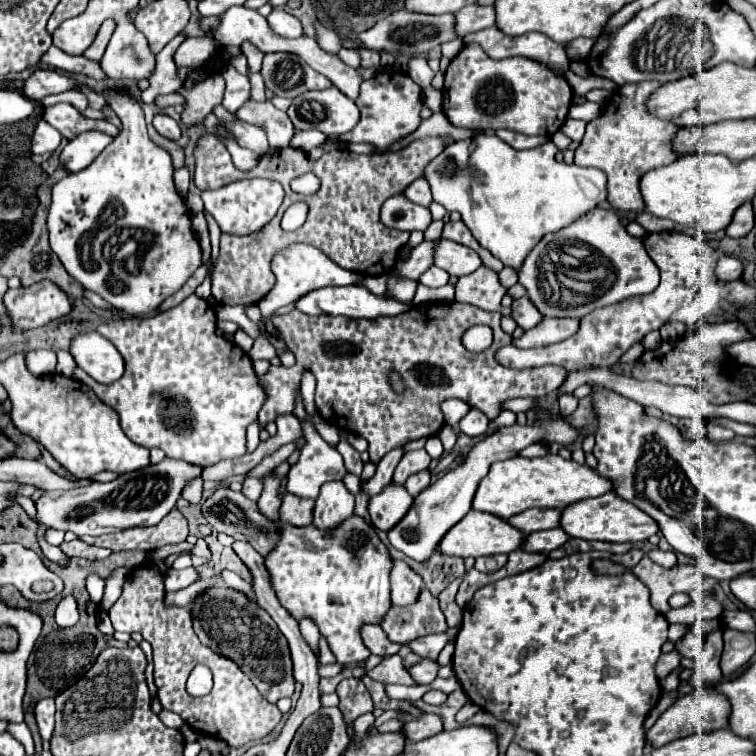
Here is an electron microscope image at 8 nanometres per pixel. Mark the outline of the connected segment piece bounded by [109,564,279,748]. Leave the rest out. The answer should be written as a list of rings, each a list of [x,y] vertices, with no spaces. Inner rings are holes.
[[[147,564],[133,568],[133,572],[125,578],[119,600],[109,608],[109,618],[115,630],[129,634],[139,632],[153,646],[155,684],[159,688],[161,706],[177,712],[199,734],[223,740],[233,748],[241,748],[253,740],[265,738],[279,724],[279,708],[269,704],[261,692],[257,692],[249,676],[245,676],[233,660],[217,656],[217,652],[199,642],[193,632],[193,616],[189,608],[165,606],[165,584],[161,572]],[[195,664],[205,664],[213,672],[213,690],[203,698],[193,698],[185,690],[185,682]]]

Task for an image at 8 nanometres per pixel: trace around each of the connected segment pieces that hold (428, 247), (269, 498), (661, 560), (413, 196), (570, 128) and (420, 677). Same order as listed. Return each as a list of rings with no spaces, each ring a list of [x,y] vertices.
[[[437,240],[423,242],[417,248],[411,250],[409,262],[397,262],[395,272],[405,278],[419,278],[429,266],[433,266],[433,248],[437,246]]]
[[[263,476],[263,494],[257,502],[259,510],[277,522],[281,530],[281,542],[265,558],[267,570],[273,576],[273,588],[279,602],[295,616],[311,618],[317,622],[321,634],[329,640],[329,646],[343,666],[363,662],[369,658],[369,650],[361,640],[361,623],[380,623],[391,606],[390,580],[391,556],[385,544],[379,540],[373,526],[365,524],[363,518],[351,516],[335,532],[333,540],[327,542],[323,532],[313,524],[295,528],[279,520],[281,480],[277,476]]]
[[[659,548],[649,552],[649,558],[653,558],[657,564],[661,564],[663,568],[673,568],[673,564],[677,564],[677,558],[673,552],[663,552]]]
[[[419,178],[419,180],[415,180],[413,184],[409,184],[407,186],[407,190],[403,192],[409,200],[413,200],[413,202],[417,202],[417,204],[421,204],[421,206],[429,206],[431,204],[431,190],[429,190],[429,182],[425,180],[425,178]]]
[[[567,120],[565,124],[563,124],[563,132],[573,140],[573,142],[579,142],[581,138],[583,138],[583,134],[585,134],[585,122],[583,120]]]
[[[421,660],[419,664],[415,664],[409,672],[413,676],[413,680],[417,684],[429,684],[437,678],[437,662],[431,662],[431,660]]]

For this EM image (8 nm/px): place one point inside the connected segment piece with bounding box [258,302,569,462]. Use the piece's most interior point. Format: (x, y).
(350, 359)

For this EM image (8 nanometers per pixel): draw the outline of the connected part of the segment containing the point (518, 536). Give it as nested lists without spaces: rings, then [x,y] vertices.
[[[471,510],[461,520],[461,524],[453,526],[445,534],[445,538],[439,544],[439,552],[447,554],[447,556],[461,556],[461,558],[473,556],[473,558],[479,558],[479,556],[493,556],[493,554],[511,554],[511,552],[519,550],[523,542],[525,542],[525,534],[519,528],[511,526],[505,518]]]

